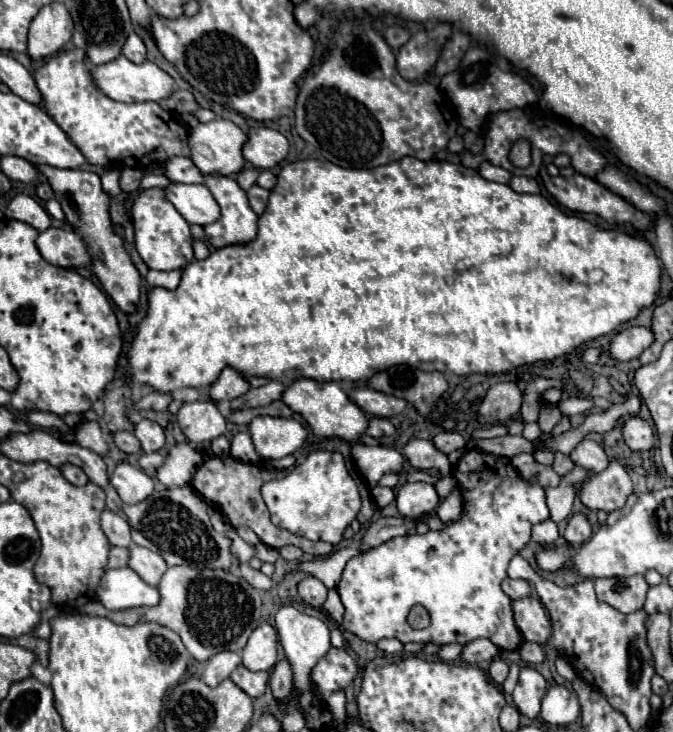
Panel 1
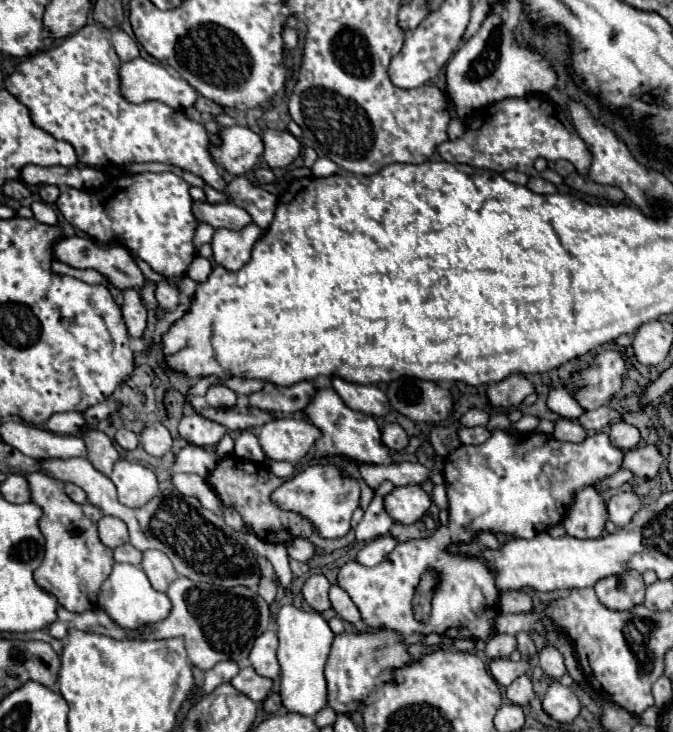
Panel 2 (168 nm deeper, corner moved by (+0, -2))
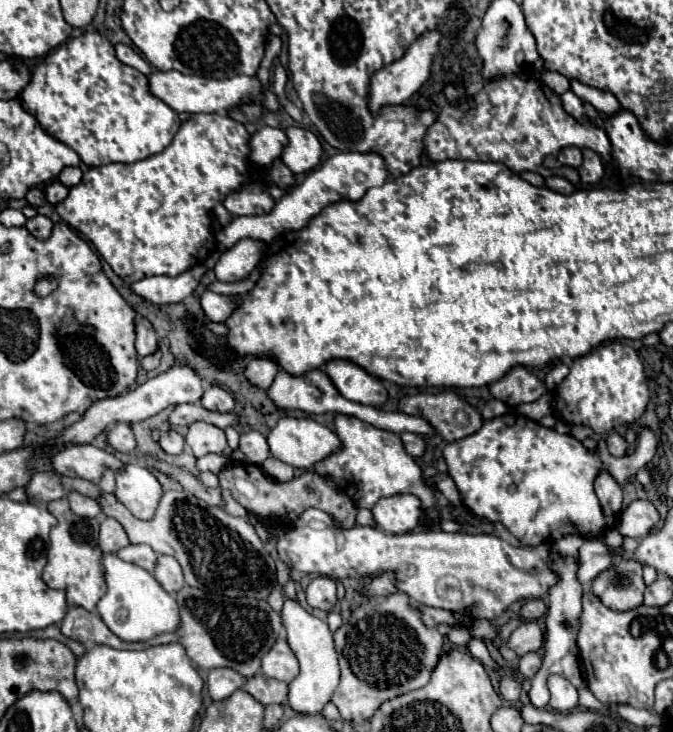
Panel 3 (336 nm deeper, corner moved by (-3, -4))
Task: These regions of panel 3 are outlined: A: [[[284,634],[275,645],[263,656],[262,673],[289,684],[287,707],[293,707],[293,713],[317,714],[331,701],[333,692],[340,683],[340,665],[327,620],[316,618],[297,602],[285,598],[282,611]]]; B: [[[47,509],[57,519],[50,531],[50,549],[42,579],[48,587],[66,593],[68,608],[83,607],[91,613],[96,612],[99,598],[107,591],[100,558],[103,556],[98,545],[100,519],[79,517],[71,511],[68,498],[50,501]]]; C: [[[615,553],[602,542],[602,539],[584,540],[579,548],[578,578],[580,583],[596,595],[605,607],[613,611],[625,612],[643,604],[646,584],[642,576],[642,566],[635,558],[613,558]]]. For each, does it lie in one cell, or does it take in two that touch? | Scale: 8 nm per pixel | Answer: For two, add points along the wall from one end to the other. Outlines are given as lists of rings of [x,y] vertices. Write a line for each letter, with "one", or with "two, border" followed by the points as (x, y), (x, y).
A: two, border (284, 633), (287, 644), (299, 665), (298, 673), (289, 684)
B: one
C: two, border (616, 560), (605, 568), (588, 587)

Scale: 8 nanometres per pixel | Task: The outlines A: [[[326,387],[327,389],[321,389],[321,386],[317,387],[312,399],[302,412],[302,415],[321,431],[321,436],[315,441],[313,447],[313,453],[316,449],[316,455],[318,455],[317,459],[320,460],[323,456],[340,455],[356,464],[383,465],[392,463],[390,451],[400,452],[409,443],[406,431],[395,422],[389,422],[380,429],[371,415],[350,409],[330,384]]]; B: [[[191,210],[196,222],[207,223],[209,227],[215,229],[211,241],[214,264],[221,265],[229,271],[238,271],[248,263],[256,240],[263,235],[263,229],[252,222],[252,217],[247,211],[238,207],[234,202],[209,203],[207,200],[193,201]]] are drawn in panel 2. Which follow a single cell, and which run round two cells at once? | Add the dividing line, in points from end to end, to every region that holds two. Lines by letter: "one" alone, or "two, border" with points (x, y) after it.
A: two, border (381, 429), (380, 441), (390, 450)
B: two, border (251, 222), (237, 230), (224, 227), (215, 229)

